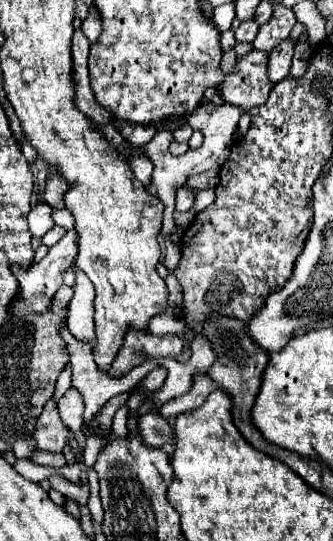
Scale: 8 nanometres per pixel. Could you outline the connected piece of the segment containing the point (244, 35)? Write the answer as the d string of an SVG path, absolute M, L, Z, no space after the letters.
M253 19L251 21L243 21L239 25L239 29L235 31L235 39L237 41L253 41L257 37L257 31L259 31L259 23L255 23Z

